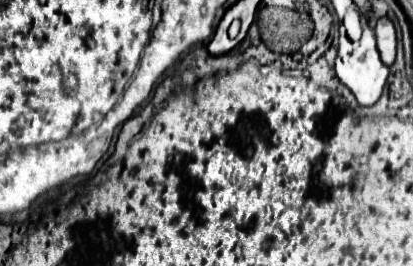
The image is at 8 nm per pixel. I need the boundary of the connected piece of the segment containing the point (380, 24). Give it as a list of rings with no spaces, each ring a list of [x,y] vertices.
[[[381,17],[375,25],[375,37],[377,37],[377,49],[381,53],[381,61],[385,65],[393,65],[395,61],[395,27],[389,17]]]

